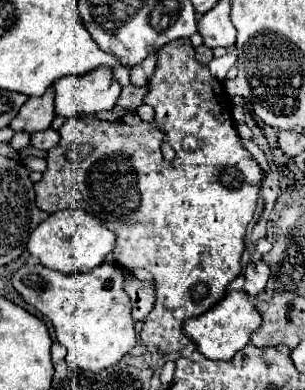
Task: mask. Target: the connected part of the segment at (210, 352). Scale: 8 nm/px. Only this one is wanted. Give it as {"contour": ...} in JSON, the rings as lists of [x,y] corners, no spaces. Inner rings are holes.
{"contour":[[[230,290],[226,292],[226,298],[222,298],[218,304],[214,304],[208,312],[196,318],[186,320],[186,334],[198,344],[198,350],[212,360],[228,360],[238,350],[242,350],[250,342],[250,334],[260,326],[262,316],[258,314],[254,300],[246,296],[244,290]]]}

